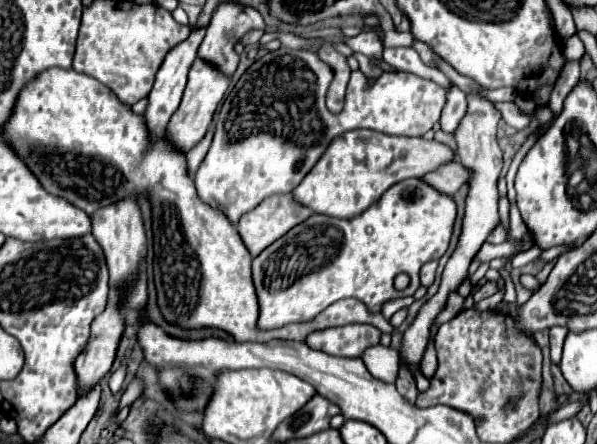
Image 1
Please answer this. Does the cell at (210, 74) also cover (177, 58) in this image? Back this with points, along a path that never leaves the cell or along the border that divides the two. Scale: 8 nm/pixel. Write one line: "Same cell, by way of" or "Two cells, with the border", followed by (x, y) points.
Two cells, with the border (166, 130), (170, 119), (180, 106), (190, 69), (197, 58)

